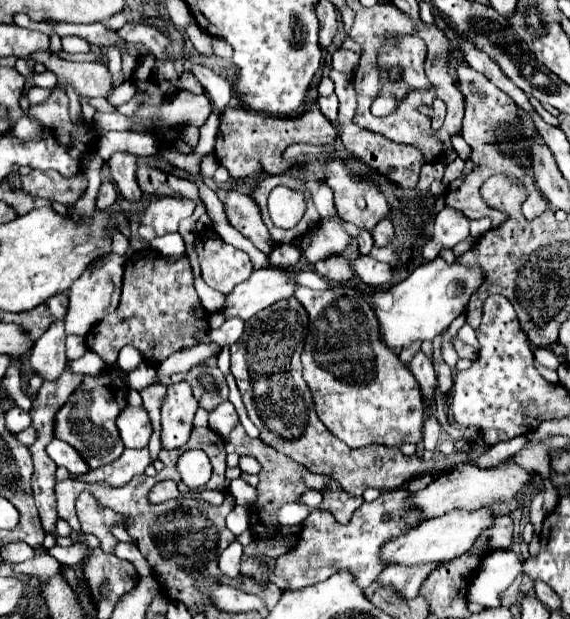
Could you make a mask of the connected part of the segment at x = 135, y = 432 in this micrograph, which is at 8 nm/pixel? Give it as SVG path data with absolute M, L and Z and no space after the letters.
M127 407L115 421L119 435L129 449L143 449L151 437L151 421L143 407Z

